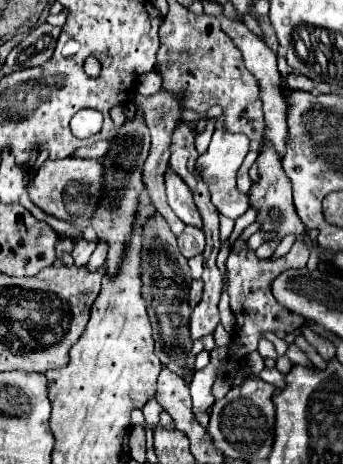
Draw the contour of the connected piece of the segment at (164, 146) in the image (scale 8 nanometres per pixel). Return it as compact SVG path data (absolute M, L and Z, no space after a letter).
M156 93L156 95L150 95L150 97L142 97L142 95L134 95L134 103L142 109L142 113L144 113L144 119L146 119L146 125L148 125L148 129L150 129L150 133L152 133L152 149L150 149L150 155L148 155L148 159L146 159L146 163L144 163L144 187L146 187L146 191L150 193L150 201L152 201L152 205L158 209L158 213L168 221L168 225L170 225L170 229L176 233L176 235L180 235L182 231L184 231L184 223L178 219L178 217L174 217L174 211L170 209L170 205L168 205L168 201L166 201L166 193L164 193L164 165L168 163L168 157L170 157L170 133L172 133L172 129L174 129L174 125L180 121L180 111L182 111L182 107L180 107L180 103L178 103L178 99L174 97L174 95L170 95L170 93Z

